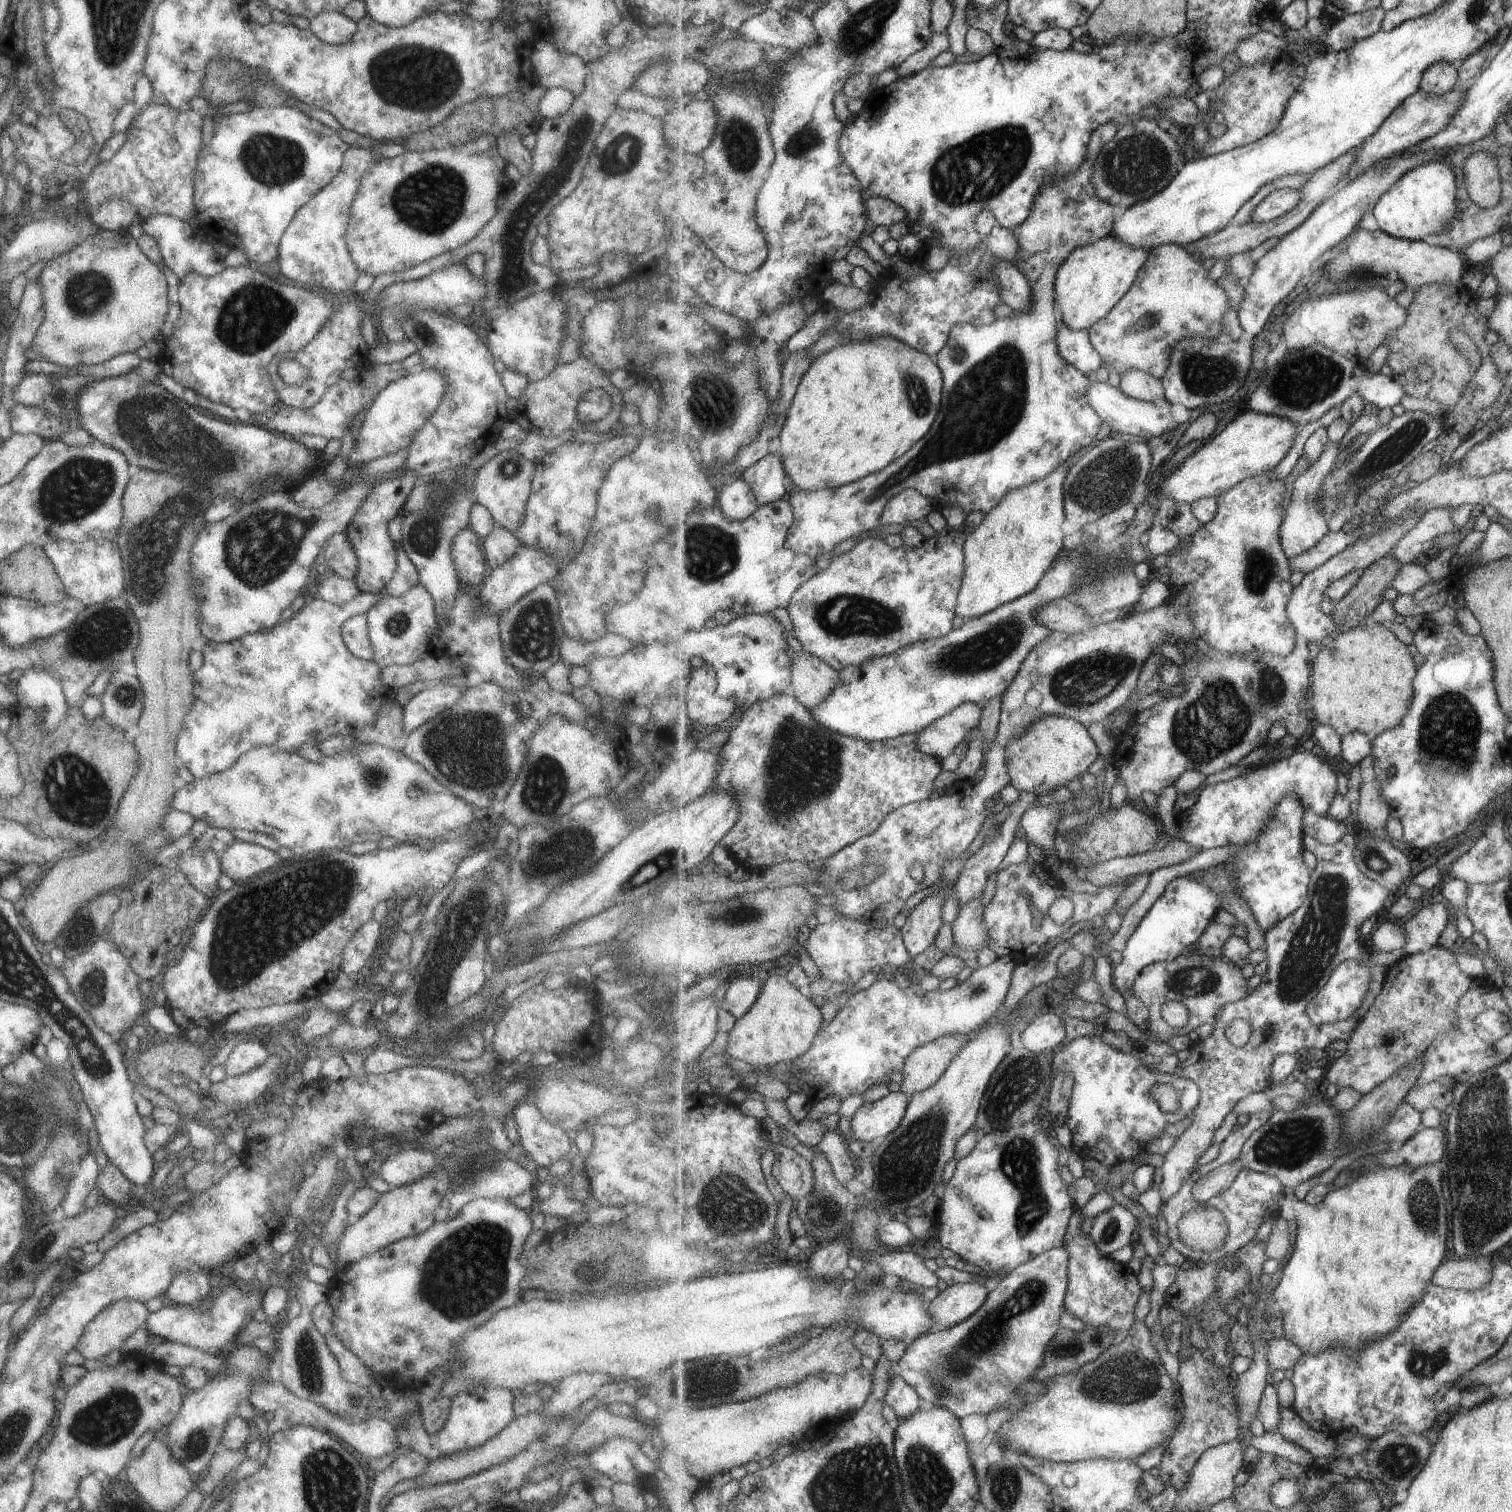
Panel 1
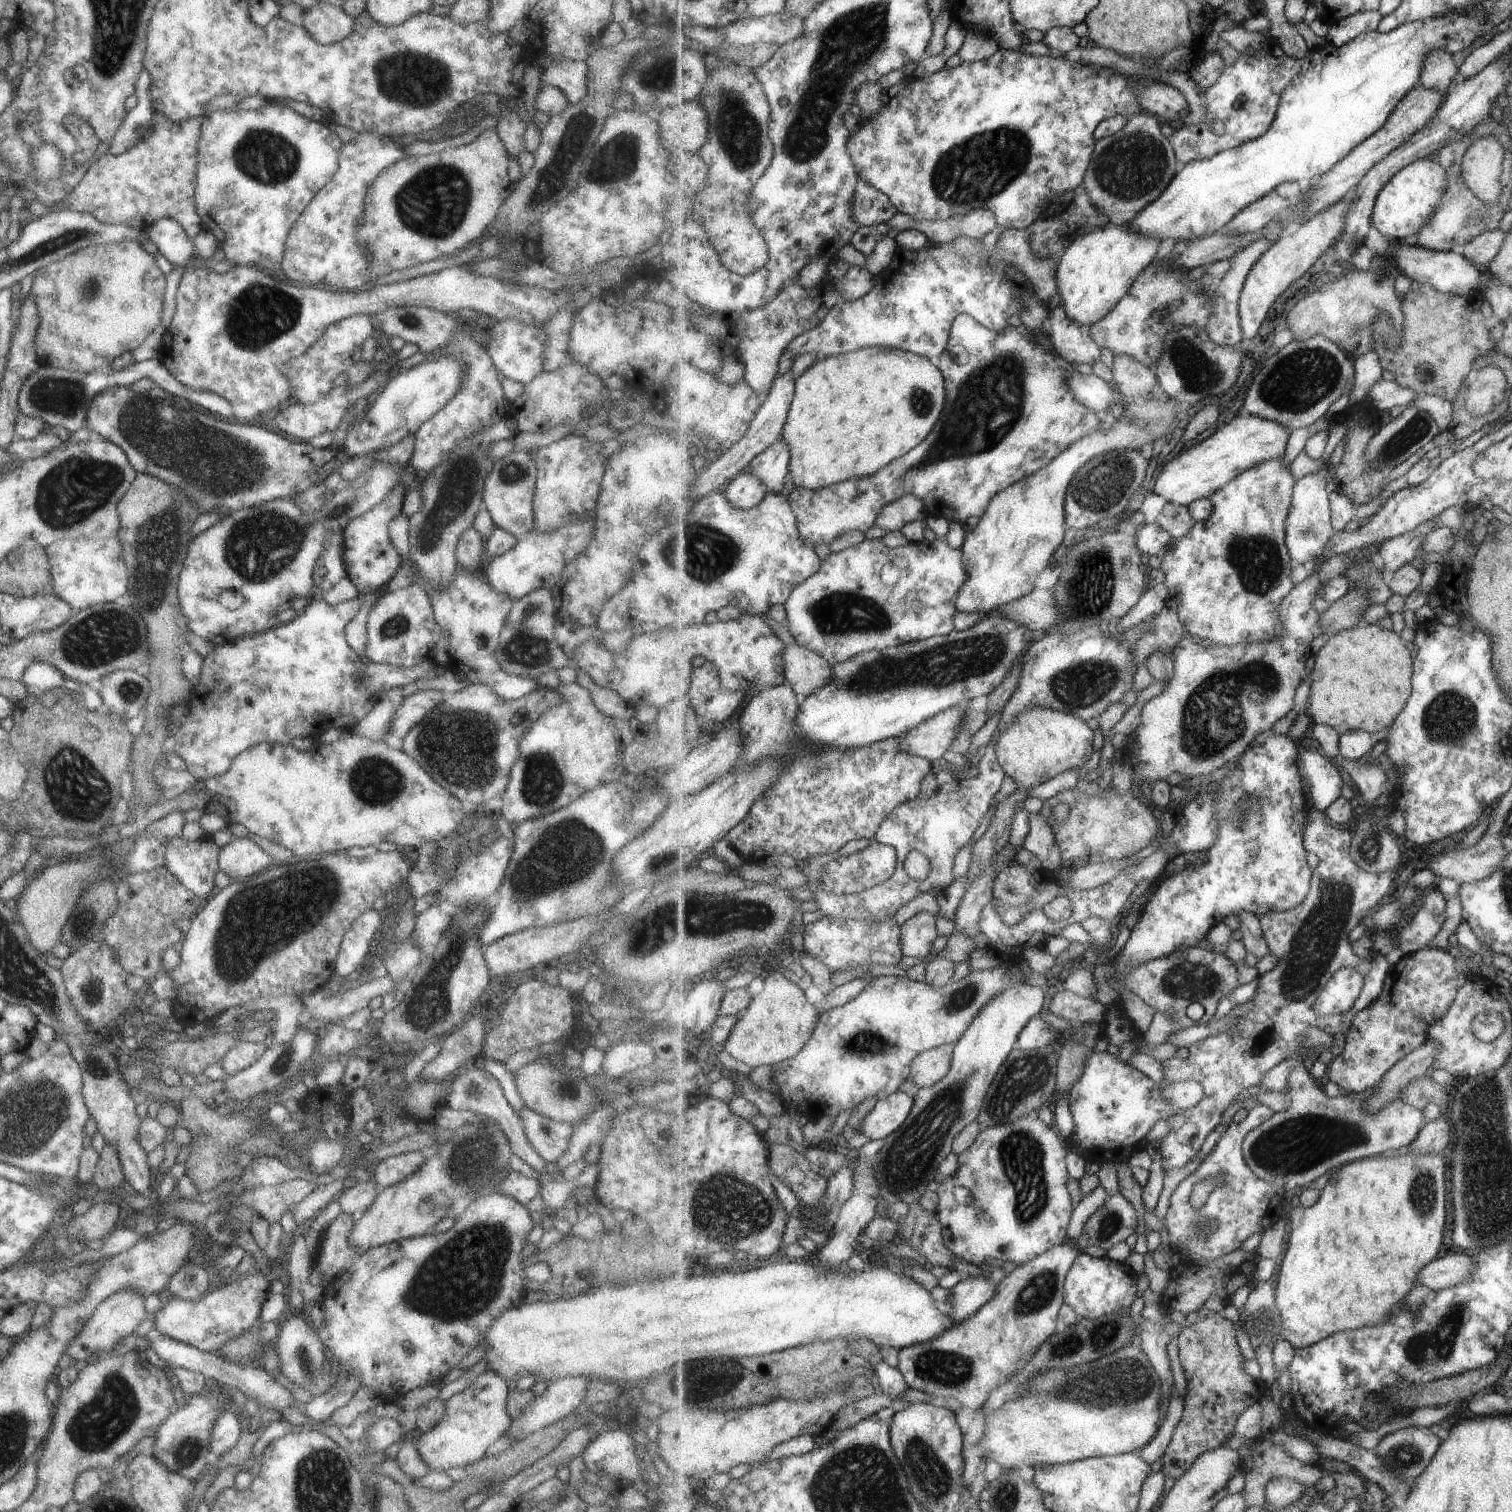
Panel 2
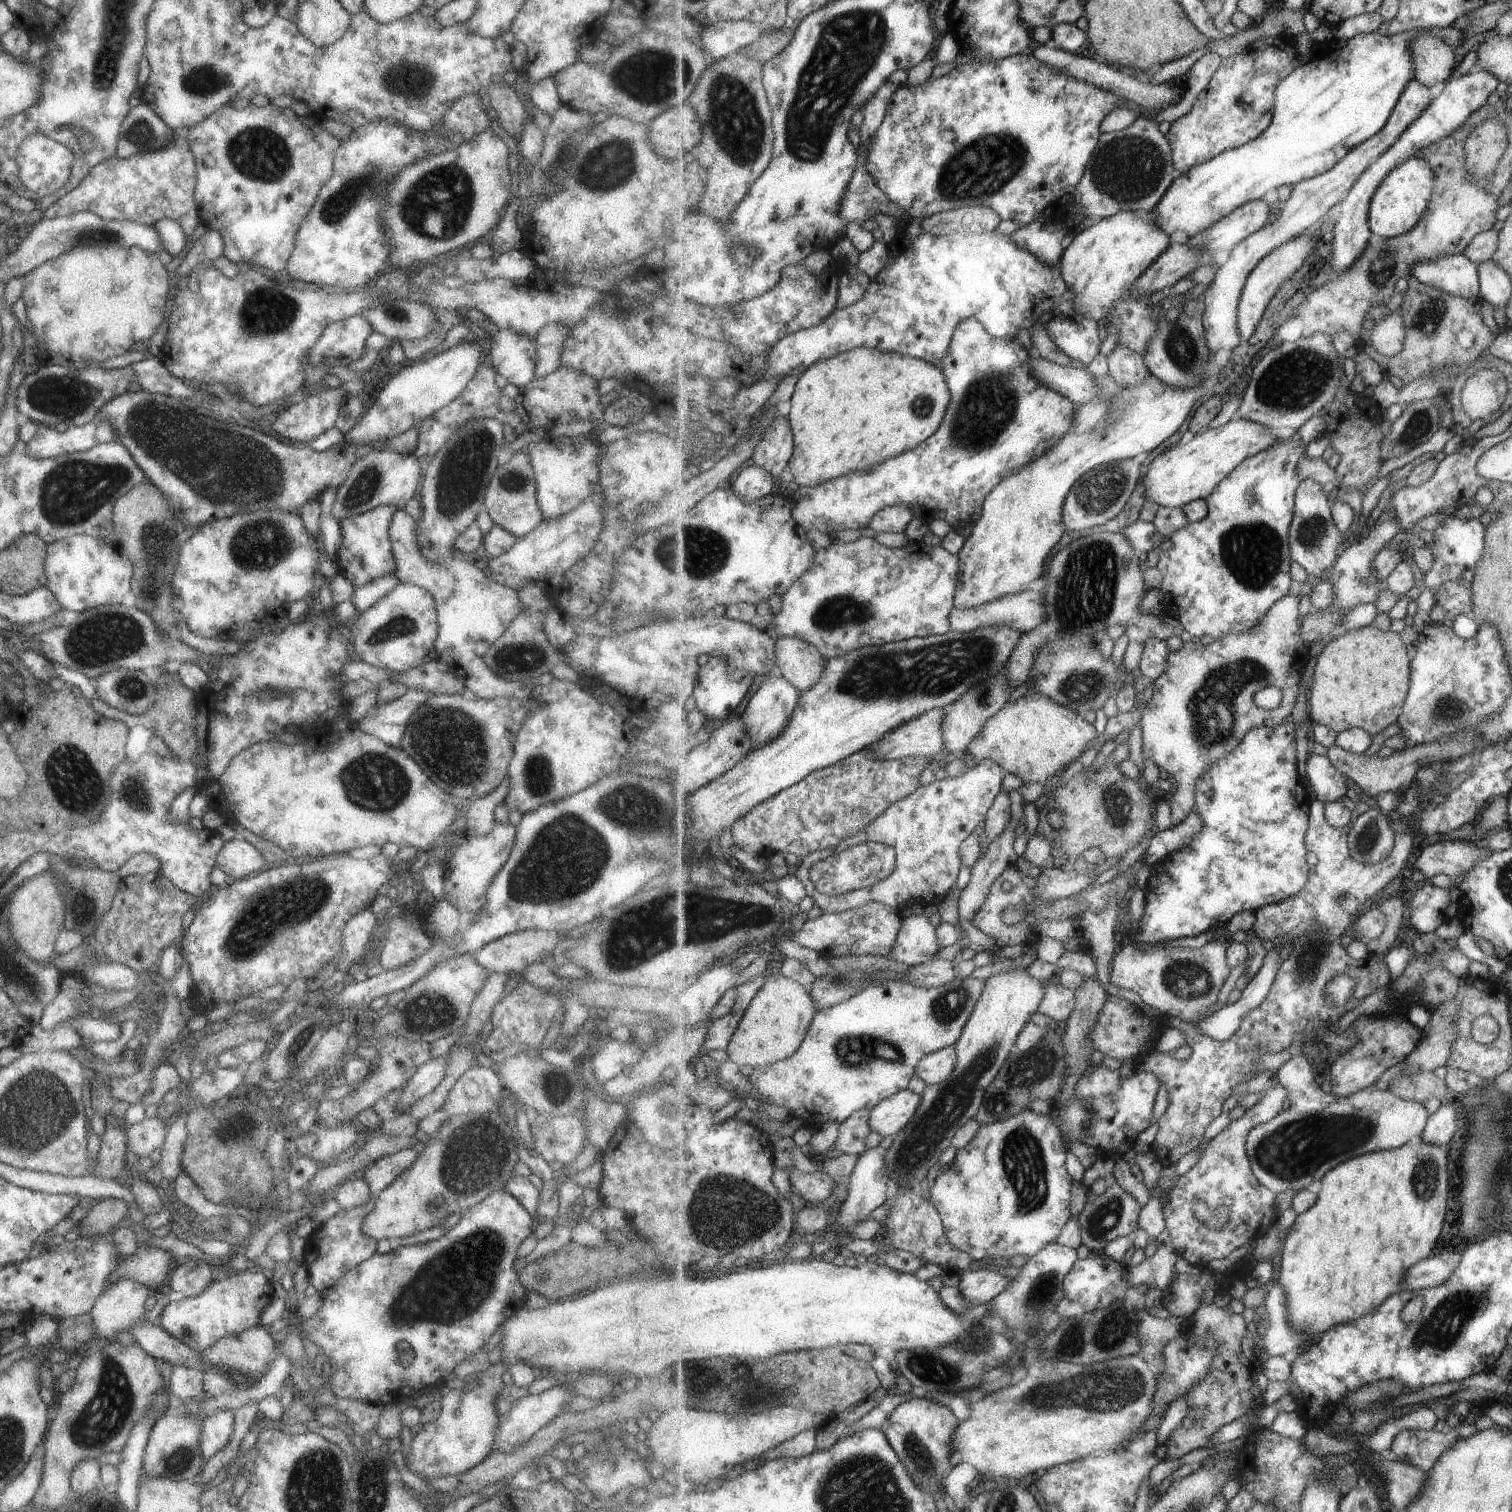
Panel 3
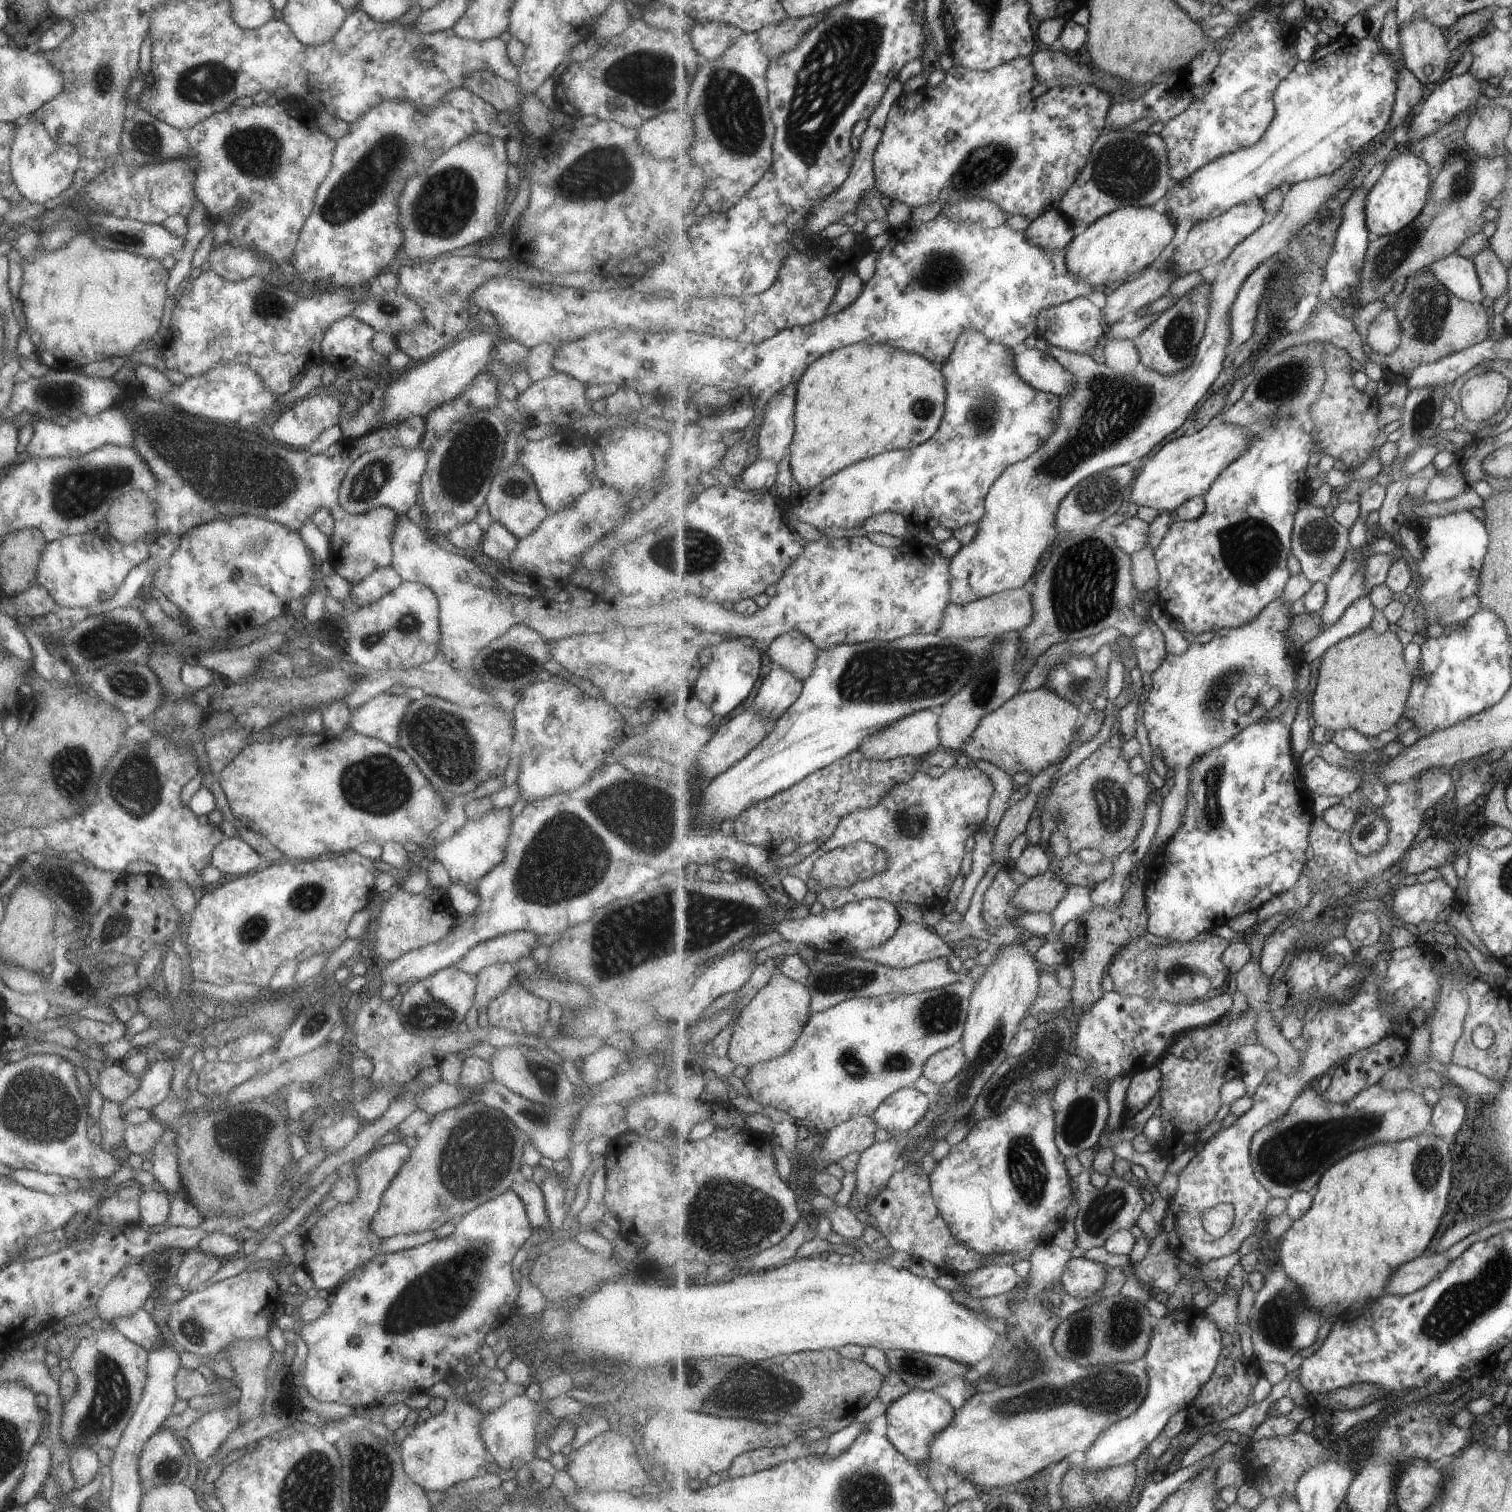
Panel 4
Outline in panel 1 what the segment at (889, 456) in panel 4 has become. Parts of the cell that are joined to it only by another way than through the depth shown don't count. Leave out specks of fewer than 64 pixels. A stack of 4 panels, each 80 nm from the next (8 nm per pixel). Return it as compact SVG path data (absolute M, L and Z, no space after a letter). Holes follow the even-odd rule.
M1115 123L1099 127L1089 141L1088 153L1080 169L1045 185L1035 199L1027 220L1011 230L1020 244L1016 265L1032 288L1030 307L1026 311L1013 310L1012 315L988 325L957 323L952 328L945 348L932 356L944 373L944 390L941 408L931 430L887 468L868 474L864 479L822 491L800 489L791 495L795 522L786 540L790 549L813 558L831 556L837 544L843 540L862 538L878 529L889 500L905 489L921 491L934 502L934 508L938 511L946 506L960 506L967 514L973 511L987 514L1009 491L1044 479L1068 459L1077 457L1095 444L1103 420L1088 399L1093 379L1063 360L1057 346L1060 315L1055 306L1056 274L1076 248L1093 244L1112 234L1119 210L1100 197L1094 183L1093 168L1104 147L1116 138L1119 129Z

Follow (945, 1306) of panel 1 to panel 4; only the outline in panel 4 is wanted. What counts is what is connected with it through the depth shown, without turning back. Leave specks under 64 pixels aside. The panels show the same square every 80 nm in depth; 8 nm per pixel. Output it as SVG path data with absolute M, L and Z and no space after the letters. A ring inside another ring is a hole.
M991 1264L979 1268L965 1278L965 1284L972 1286L973 1297L989 1298L1011 1292L1022 1278L1015 1272L1012 1264Z

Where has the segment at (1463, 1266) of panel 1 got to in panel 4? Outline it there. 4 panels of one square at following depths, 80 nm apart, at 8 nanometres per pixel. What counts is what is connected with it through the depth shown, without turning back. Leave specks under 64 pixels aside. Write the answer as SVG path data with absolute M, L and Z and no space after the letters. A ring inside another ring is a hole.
M1445 1252L1436 1255L1426 1254L1412 1262L1407 1262L1397 1268L1395 1274L1391 1276L1388 1288L1385 1288L1385 1295L1405 1296L1418 1292L1421 1288L1431 1284L1435 1276L1440 1276L1441 1272L1445 1272L1445 1268L1449 1268L1451 1262L1445 1256Z

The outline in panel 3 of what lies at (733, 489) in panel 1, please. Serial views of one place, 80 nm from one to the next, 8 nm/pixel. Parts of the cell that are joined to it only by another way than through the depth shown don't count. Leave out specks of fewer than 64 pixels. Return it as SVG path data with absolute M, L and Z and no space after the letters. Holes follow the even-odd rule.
M752 462L742 468L730 484L747 502L761 500L777 489L777 480L765 468L759 468Z

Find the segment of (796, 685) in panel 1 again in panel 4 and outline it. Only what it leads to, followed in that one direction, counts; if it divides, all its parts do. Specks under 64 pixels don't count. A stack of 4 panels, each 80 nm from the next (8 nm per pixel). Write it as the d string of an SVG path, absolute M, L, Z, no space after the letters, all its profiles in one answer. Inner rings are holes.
M798 631L781 634L767 649L768 656L775 666L787 668L803 681L813 676L817 658L820 656L819 648L813 640Z

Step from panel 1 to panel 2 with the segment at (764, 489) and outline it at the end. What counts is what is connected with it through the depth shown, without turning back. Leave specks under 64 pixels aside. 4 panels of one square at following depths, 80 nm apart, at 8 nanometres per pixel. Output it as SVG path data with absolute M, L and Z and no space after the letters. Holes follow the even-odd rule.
M783 438L773 443L764 453L751 461L747 472L759 477L768 488L768 494L779 494L785 488L785 478L790 474L792 452Z

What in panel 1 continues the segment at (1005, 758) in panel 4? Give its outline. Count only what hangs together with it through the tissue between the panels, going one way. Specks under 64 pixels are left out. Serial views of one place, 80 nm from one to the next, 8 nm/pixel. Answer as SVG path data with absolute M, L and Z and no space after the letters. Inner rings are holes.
M1049 715L1037 721L1022 737L1009 746L1006 757L1012 776L1012 786L1023 792L1043 795L1051 794L1071 782L1083 782L1083 776L1099 758L1099 748L1089 736L1089 730L1080 721L1057 715Z

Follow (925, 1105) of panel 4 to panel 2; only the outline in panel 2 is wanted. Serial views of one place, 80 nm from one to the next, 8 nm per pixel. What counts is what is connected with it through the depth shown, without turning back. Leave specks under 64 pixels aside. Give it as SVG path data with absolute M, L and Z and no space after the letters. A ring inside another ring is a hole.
M897 1092L888 1098L881 1099L874 1110L865 1118L863 1135L873 1140L884 1140L891 1136L907 1122L915 1106L915 1096Z

